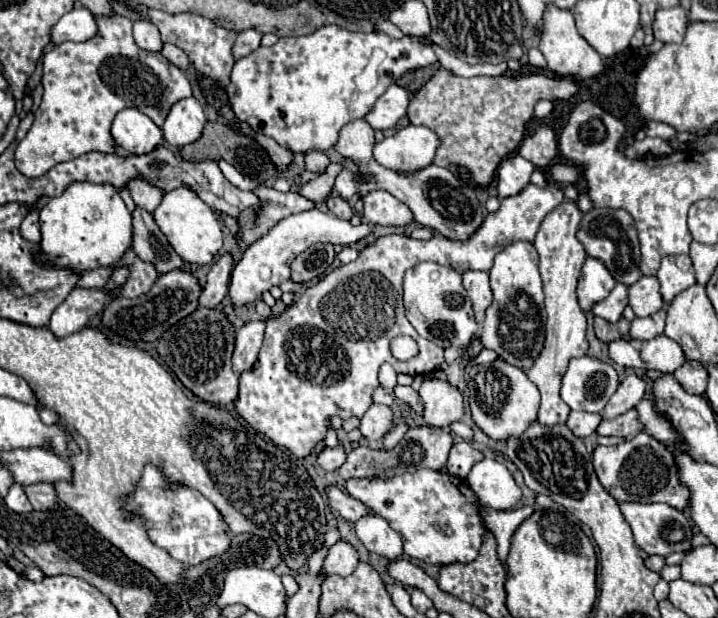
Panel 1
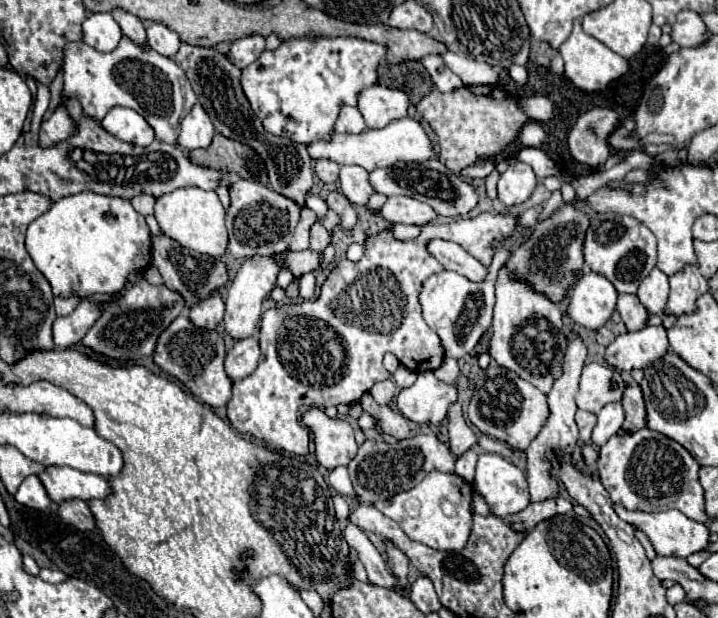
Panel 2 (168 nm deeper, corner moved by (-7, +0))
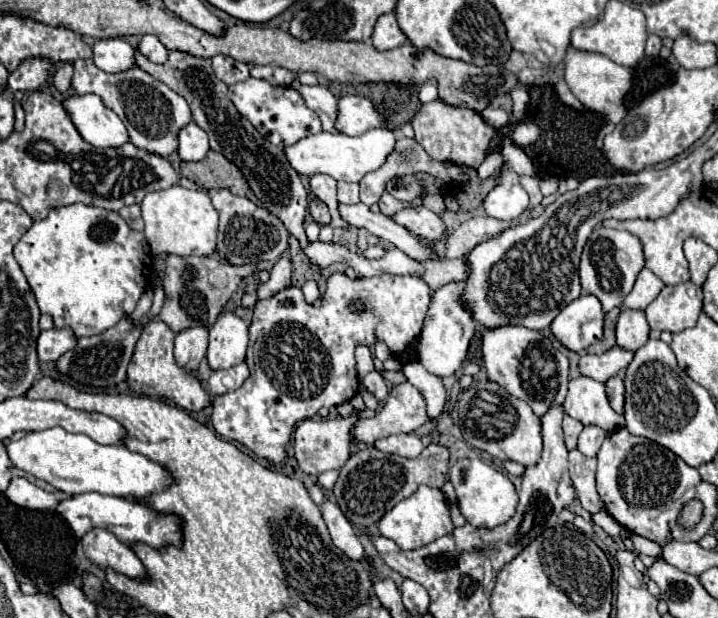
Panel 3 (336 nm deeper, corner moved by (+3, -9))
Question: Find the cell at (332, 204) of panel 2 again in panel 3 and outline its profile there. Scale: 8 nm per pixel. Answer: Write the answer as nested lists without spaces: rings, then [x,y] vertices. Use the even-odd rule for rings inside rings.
[[[312,199],[308,207],[310,207],[310,215],[314,217],[316,223],[320,223],[320,225],[328,225],[330,223],[330,211],[328,211],[328,207],[326,207],[324,201]]]

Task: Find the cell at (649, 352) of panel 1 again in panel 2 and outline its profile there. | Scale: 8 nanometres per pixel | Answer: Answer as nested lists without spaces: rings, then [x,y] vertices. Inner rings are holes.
[[[646,326],[638,332],[626,332],[618,336],[606,348],[606,362],[618,370],[632,372],[636,368],[648,368],[656,360],[664,358],[670,350],[664,326]]]

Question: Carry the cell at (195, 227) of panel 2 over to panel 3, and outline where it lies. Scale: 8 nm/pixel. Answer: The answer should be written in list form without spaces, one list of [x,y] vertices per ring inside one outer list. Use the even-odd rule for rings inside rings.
[[[172,185],[162,191],[152,191],[140,203],[144,219],[144,235],[154,255],[212,255],[216,251],[218,215],[210,203],[206,191],[192,191],[180,185]]]

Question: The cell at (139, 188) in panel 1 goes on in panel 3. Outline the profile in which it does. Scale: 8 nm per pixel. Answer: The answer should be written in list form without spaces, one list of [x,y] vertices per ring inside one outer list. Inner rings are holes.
[[[128,205],[128,207],[122,207],[118,211],[118,215],[136,231],[142,231],[144,229],[144,221],[140,217],[140,205]]]

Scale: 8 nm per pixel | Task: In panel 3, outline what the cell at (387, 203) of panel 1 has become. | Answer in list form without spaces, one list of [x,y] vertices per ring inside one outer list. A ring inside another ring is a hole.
[[[410,207],[410,209],[402,209],[392,217],[398,225],[406,227],[410,233],[414,233],[416,237],[420,237],[426,243],[434,243],[440,241],[442,237],[446,237],[446,225],[442,221],[440,215],[432,213],[426,207]]]

